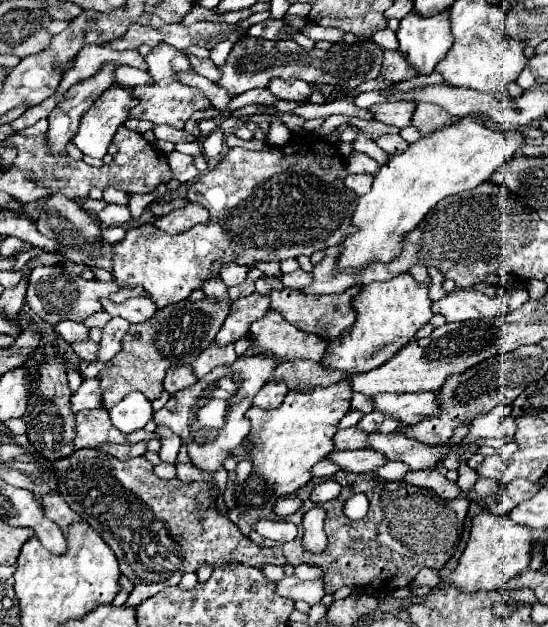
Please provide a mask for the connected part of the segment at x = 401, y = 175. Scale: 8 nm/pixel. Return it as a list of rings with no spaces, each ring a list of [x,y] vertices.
[[[480,115],[464,117],[454,125],[446,125],[444,131],[420,137],[404,153],[390,157],[390,161],[380,167],[374,175],[372,189],[358,197],[352,215],[356,233],[346,235],[340,243],[342,251],[336,257],[336,269],[362,269],[372,261],[388,265],[402,253],[406,235],[420,225],[430,209],[444,197],[458,195],[488,181],[488,177],[524,145],[522,133],[488,129],[482,125],[484,119],[486,117]]]

